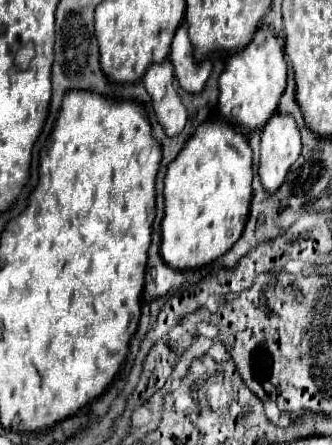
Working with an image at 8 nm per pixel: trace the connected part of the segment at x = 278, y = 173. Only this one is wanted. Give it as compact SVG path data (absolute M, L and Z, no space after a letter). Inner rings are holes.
M273 114L261 130L259 178L265 192L275 194L285 182L285 174L301 154L301 136L289 114Z

